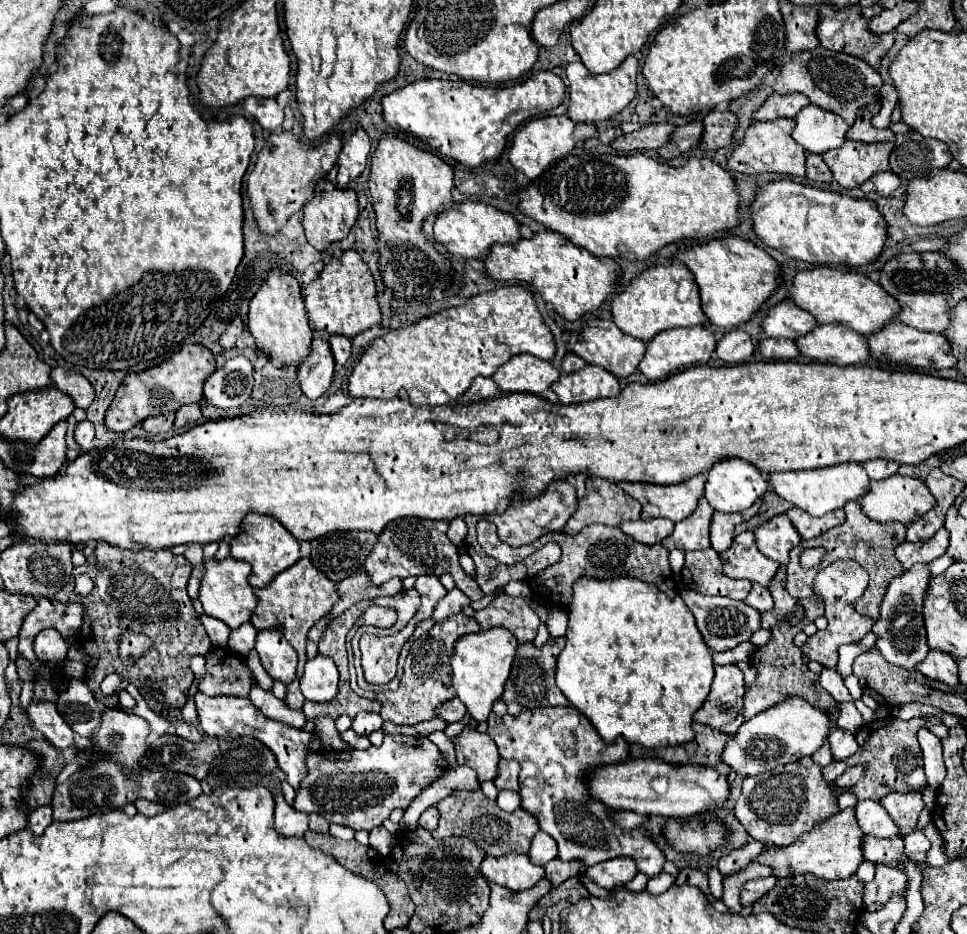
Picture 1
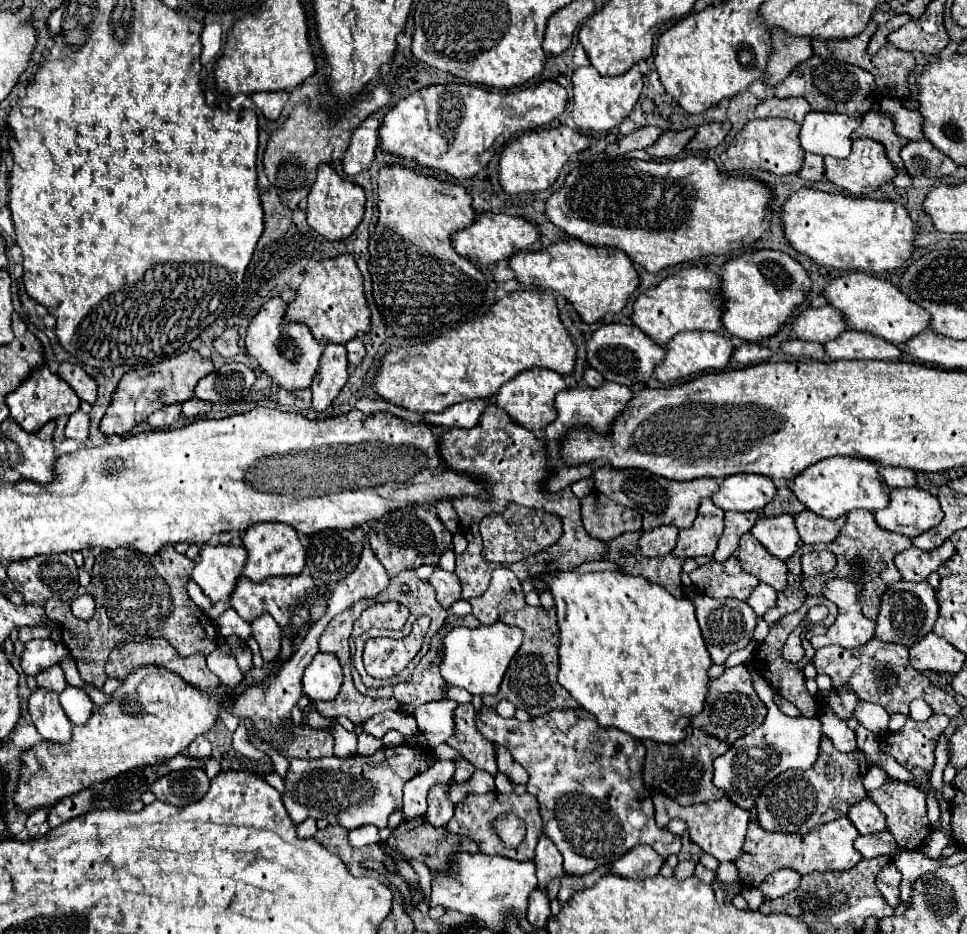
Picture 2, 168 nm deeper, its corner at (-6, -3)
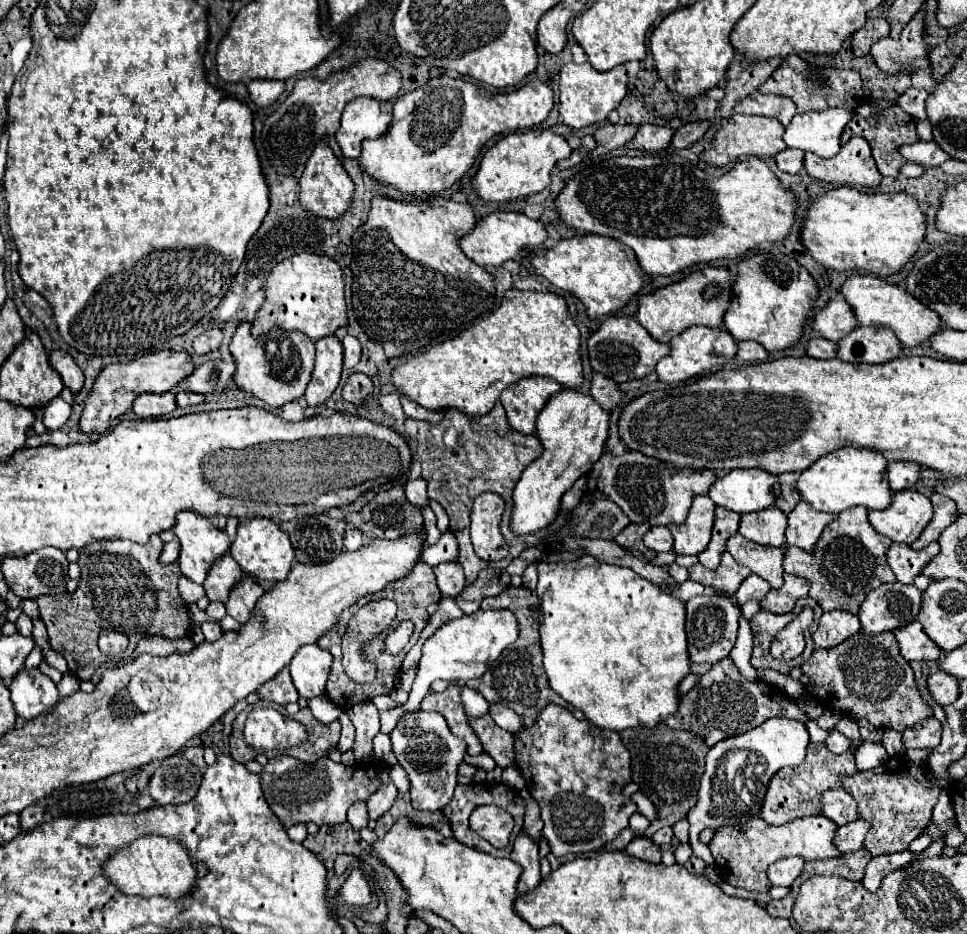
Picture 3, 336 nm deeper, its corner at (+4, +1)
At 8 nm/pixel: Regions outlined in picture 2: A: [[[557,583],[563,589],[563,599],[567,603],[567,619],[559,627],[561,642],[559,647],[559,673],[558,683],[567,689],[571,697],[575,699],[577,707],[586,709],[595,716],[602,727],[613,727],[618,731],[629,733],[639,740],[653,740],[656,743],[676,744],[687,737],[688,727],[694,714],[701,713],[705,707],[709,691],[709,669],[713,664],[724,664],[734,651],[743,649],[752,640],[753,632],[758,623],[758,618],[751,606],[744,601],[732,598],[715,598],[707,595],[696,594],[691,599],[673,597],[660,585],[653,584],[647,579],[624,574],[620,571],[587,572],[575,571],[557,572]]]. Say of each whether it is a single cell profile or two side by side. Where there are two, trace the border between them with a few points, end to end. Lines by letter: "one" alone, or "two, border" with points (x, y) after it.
A: two, border (691, 599), (707, 654), (714, 663)

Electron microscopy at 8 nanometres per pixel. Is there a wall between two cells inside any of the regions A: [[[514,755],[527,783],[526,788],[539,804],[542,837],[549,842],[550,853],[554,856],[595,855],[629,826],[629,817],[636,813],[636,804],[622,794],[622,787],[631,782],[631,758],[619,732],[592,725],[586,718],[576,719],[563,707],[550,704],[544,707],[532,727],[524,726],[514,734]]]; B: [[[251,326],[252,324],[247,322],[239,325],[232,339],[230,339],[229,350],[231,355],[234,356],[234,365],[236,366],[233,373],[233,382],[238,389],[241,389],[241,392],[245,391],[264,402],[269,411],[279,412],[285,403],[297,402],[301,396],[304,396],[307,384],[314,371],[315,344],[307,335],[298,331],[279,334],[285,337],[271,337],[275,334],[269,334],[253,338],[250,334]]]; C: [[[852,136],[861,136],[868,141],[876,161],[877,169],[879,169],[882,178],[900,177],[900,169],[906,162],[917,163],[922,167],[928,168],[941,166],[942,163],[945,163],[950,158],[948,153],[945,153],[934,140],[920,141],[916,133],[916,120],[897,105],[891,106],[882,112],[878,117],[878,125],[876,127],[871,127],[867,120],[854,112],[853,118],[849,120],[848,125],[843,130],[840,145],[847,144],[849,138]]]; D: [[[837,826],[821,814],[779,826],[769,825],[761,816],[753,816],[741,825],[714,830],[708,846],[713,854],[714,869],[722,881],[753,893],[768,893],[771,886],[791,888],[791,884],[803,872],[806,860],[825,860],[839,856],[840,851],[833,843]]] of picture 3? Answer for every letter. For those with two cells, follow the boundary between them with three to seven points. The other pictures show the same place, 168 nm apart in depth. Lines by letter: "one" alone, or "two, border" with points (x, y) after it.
A: one
B: one
C: two, border (919, 140), (914, 143), (904, 144), (899, 149), (900, 154), (906, 161)
D: two, border (805, 860), (794, 855), (773, 862), (766, 870), (771, 885)

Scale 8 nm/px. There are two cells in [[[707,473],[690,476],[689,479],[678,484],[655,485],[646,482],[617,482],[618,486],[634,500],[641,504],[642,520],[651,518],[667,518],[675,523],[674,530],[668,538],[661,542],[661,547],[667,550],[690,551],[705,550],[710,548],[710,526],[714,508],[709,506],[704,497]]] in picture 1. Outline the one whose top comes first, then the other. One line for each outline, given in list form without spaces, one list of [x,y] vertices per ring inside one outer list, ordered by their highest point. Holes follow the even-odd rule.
[[[700,473],[690,476],[689,479],[679,482],[678,484],[655,485],[646,482],[617,482],[618,486],[634,500],[641,504],[642,520],[651,518],[667,518],[671,522],[681,522],[688,518],[698,506],[698,501],[704,497],[705,483],[707,473]]]
[[[701,497],[695,511],[685,520],[675,523],[673,532],[661,542],[661,547],[685,553],[710,548],[710,526],[714,513],[714,508],[709,506],[705,497]]]

